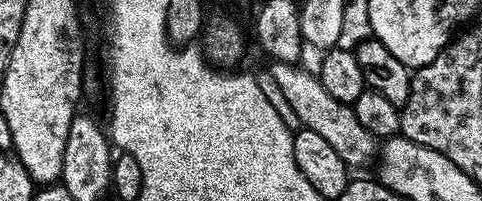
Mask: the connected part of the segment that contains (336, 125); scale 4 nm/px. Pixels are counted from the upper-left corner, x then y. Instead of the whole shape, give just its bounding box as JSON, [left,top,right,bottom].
[267,61,379,167]

